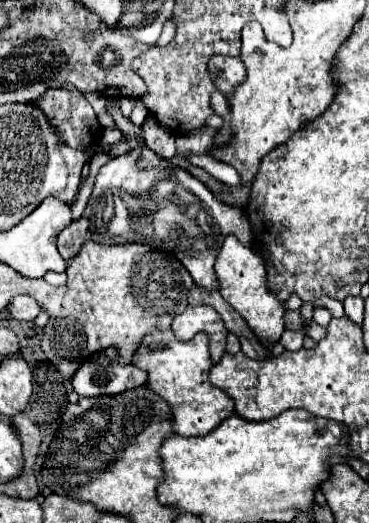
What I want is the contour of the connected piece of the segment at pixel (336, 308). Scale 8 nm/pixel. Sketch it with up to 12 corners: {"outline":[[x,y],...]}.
{"outline":[[322,297],[320,305],[326,305],[332,317],[344,315],[342,303]]}

